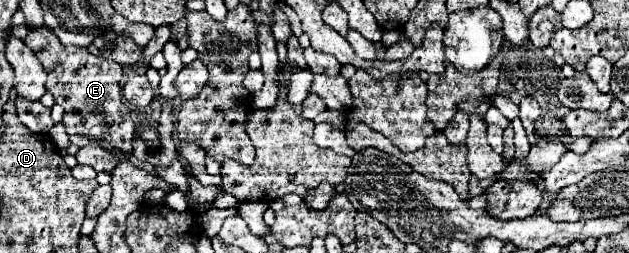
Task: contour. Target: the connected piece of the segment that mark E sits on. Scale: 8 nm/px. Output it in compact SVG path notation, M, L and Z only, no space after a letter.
M49 27L31 29L25 43L29 49L35 51L37 59L43 63L47 71L47 83L45 83L47 91L51 91L55 103L59 103L65 109L63 123L67 127L67 133L97 137L103 139L105 145L111 149L121 149L125 155L133 153L131 139L135 133L135 123L133 119L125 117L129 107L121 103L123 67L109 59L97 57L83 47L63 45L57 39L57 35L49 31Z

